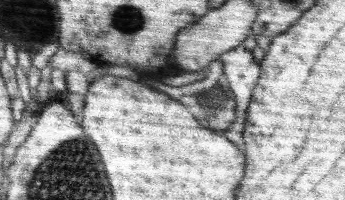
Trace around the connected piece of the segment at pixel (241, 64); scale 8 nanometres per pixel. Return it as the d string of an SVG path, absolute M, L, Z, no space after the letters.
M243 43L218 59L224 67L222 81L231 89L236 99L236 121L223 134L238 145L238 148L244 148L243 127L253 89L259 80L260 62L255 60L254 52L246 49Z

